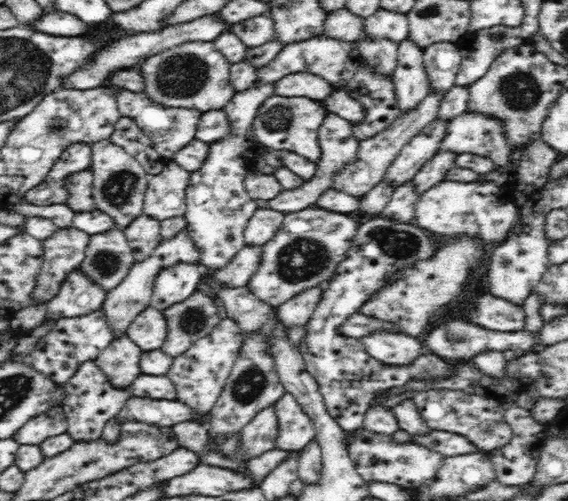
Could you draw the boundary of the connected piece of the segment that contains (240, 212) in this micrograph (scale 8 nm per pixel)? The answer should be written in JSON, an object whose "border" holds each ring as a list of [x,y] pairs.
{"border":[[[256,84],[251,89],[234,95],[232,101],[223,109],[233,132],[221,140],[209,143],[206,163],[200,167],[200,170],[191,173],[189,177],[185,191],[186,211],[183,215],[186,220],[185,230],[200,252],[199,264],[211,270],[223,268],[234,257],[234,254],[245,246],[244,230],[254,212],[259,208],[258,201],[248,195],[243,184],[244,177],[250,172],[250,165],[243,161],[243,156],[247,153],[246,149],[256,142],[255,134],[252,131],[257,111],[266,99],[276,95],[274,89],[275,84]]]}

